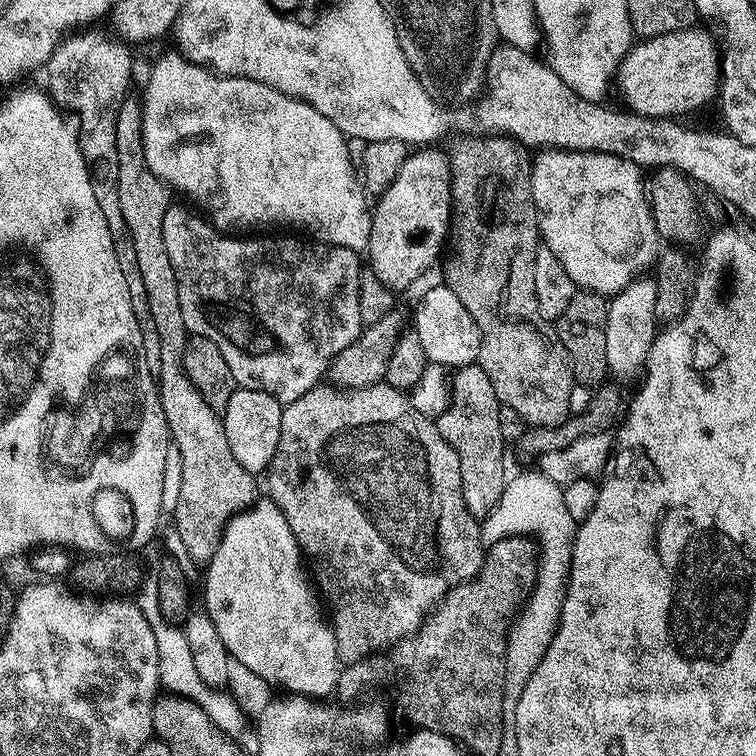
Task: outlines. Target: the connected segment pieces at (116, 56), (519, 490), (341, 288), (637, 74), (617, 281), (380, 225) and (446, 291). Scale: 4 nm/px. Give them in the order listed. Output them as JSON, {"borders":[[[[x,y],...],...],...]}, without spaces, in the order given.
{"borders":[[[[84,30],[79,34],[69,35],[52,51],[46,65],[46,73],[48,72],[46,92],[61,109],[69,108],[76,115],[80,149],[88,167],[90,182],[94,186],[94,198],[98,198],[98,206],[106,217],[112,240],[116,244],[120,269],[126,278],[130,302],[134,306],[134,314],[142,330],[144,349],[149,361],[156,362],[160,359],[158,329],[154,326],[154,314],[150,314],[150,302],[146,302],[146,286],[142,286],[142,274],[138,271],[134,242],[126,230],[126,218],[122,218],[122,206],[118,203],[116,123],[122,102],[130,96],[128,83],[132,80],[132,56],[128,53],[130,48],[127,43],[116,38],[110,40],[102,33],[92,31],[96,30]]],[[[538,470],[524,472],[513,480],[511,477],[504,485],[498,506],[481,523],[480,541],[485,546],[507,536],[525,536],[531,538],[538,549],[536,584],[527,593],[508,630],[505,709],[515,708],[526,682],[530,682],[530,674],[534,674],[538,662],[542,662],[556,628],[560,625],[560,611],[564,605],[568,576],[572,571],[572,541],[576,539],[577,527],[577,521],[572,520],[566,510],[563,487],[550,482],[550,478]]],[[[174,202],[166,210],[166,218],[162,218],[162,238],[166,242],[166,254],[170,254],[170,266],[174,266],[174,274],[178,278],[178,302],[182,305],[182,322],[186,322],[191,335],[210,338],[210,342],[214,342],[214,346],[222,350],[222,358],[226,358],[226,366],[230,366],[230,374],[234,374],[239,387],[270,394],[281,406],[302,398],[302,394],[317,387],[325,379],[335,357],[354,343],[361,334],[362,325],[358,310],[358,290],[362,271],[361,253],[342,246],[317,242],[315,239],[314,241],[299,240],[296,237],[299,235],[296,234],[268,236],[265,240],[240,240],[244,238],[221,232],[219,228],[212,227],[203,215],[195,211],[187,212],[183,206],[185,207],[183,203]]],[[[699,26],[683,29],[679,32],[667,32],[661,36],[649,36],[628,49],[620,64],[618,88],[624,91],[628,99],[627,107],[638,116],[654,116],[657,118],[680,118],[683,112],[692,112],[703,104],[717,99],[722,79],[722,56],[718,44],[712,41],[708,32]]],[[[540,150],[535,153],[532,161],[532,197],[536,203],[536,214],[540,217],[540,234],[543,247],[554,250],[554,258],[562,262],[562,267],[566,269],[566,274],[574,278],[577,289],[586,292],[598,292],[605,298],[611,298],[624,287],[632,283],[633,280],[641,279],[644,272],[653,267],[656,257],[661,251],[662,244],[660,235],[656,233],[656,223],[652,217],[652,205],[648,202],[645,181],[642,179],[642,169],[634,162],[624,160],[621,156],[615,156],[609,152],[571,152],[569,150]]],[[[424,146],[419,150],[413,151],[409,156],[404,159],[402,166],[398,170],[398,174],[394,178],[394,182],[382,193],[379,198],[375,201],[374,207],[372,208],[372,225],[370,226],[370,242],[366,249],[366,260],[370,263],[370,271],[376,275],[378,282],[382,282],[382,286],[386,286],[391,292],[397,294],[403,293],[403,288],[408,288],[416,279],[419,278],[423,272],[428,272],[432,268],[432,263],[439,261],[442,256],[442,249],[445,247],[448,239],[448,233],[450,231],[450,221],[452,218],[452,175],[450,174],[450,168],[448,166],[448,157],[441,154],[435,149],[434,146]]],[[[438,284],[428,289],[423,294],[415,314],[413,312],[412,320],[429,363],[455,370],[473,364],[479,359],[481,331],[478,330],[478,324],[447,285]]]]}

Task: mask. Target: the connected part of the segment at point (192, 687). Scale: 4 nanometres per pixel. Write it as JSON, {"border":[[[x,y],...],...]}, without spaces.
{"border":[[[148,578],[143,581],[134,602],[142,610],[146,622],[150,622],[150,630],[154,630],[154,642],[158,642],[161,685],[171,693],[187,696],[189,700],[202,706],[206,710],[206,714],[210,714],[210,718],[224,732],[237,734],[236,732],[242,731],[246,717],[240,707],[232,701],[232,697],[227,691],[211,688],[202,682],[198,676],[197,667],[194,666],[194,657],[190,652],[187,634],[183,627],[169,624],[168,619],[162,614],[162,606],[158,606],[158,586],[155,579]]]}

